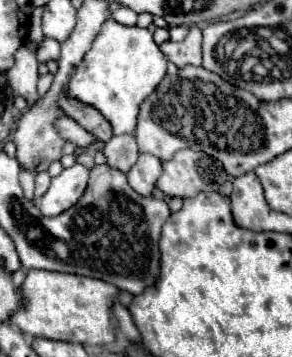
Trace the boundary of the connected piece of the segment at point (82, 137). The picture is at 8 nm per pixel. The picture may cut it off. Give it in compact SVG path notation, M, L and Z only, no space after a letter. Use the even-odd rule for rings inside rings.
M59 117L59 133L63 133L63 137L67 137L67 141L75 143L77 147L87 147L89 143L93 143L93 135L87 133L79 123L75 123L69 117Z

